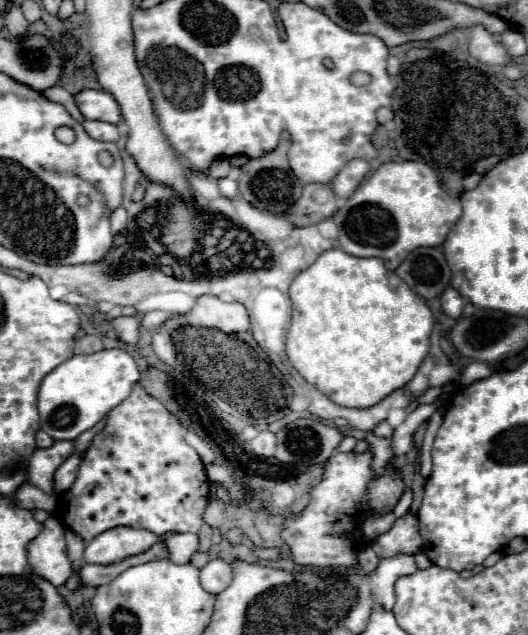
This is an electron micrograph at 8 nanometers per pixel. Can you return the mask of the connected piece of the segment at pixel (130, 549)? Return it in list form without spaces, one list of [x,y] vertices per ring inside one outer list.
[[[115,527],[101,535],[97,535],[93,541],[85,547],[85,563],[97,563],[97,565],[113,565],[117,561],[123,561],[125,557],[145,553],[151,549],[159,537],[145,529],[131,529],[131,527]]]

